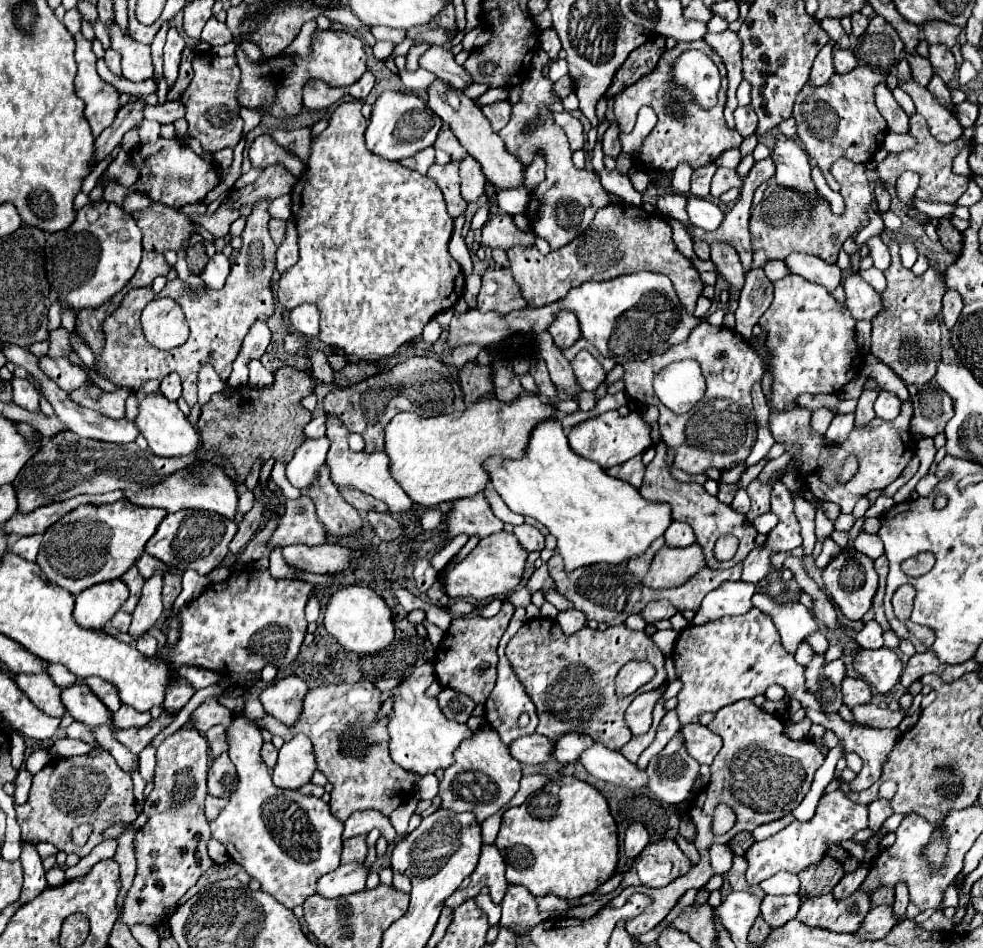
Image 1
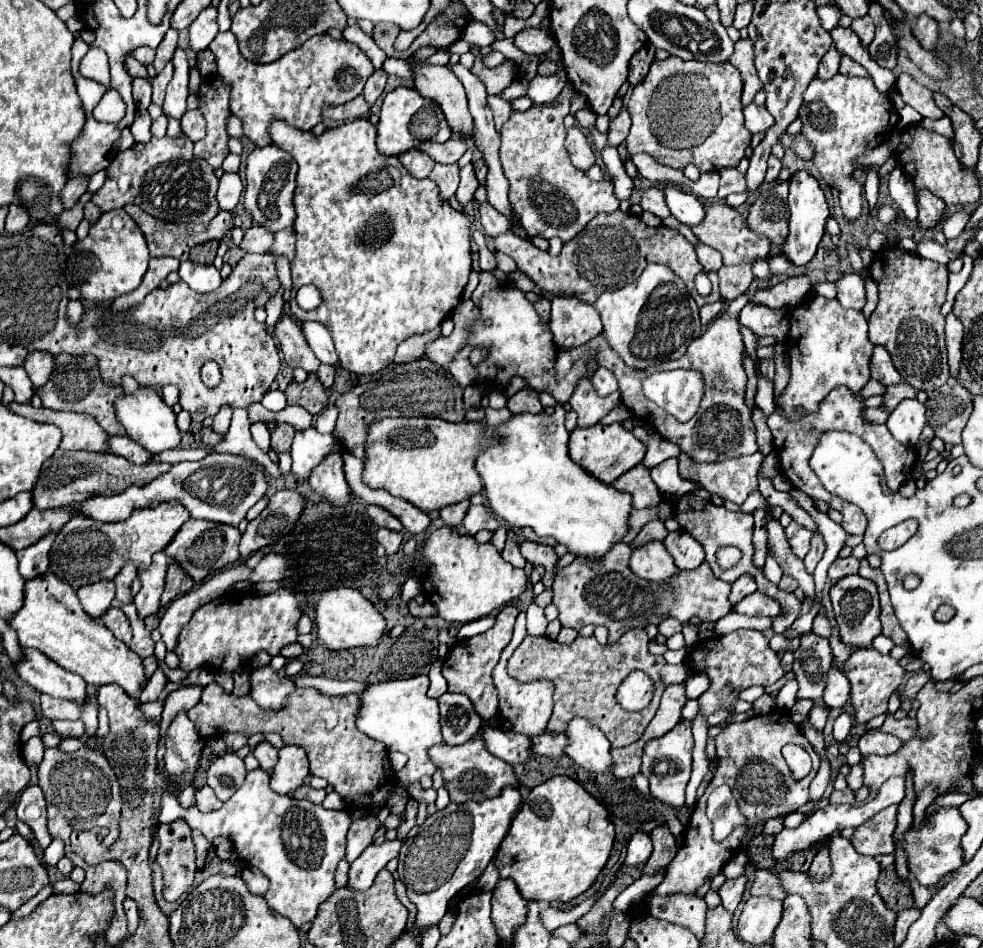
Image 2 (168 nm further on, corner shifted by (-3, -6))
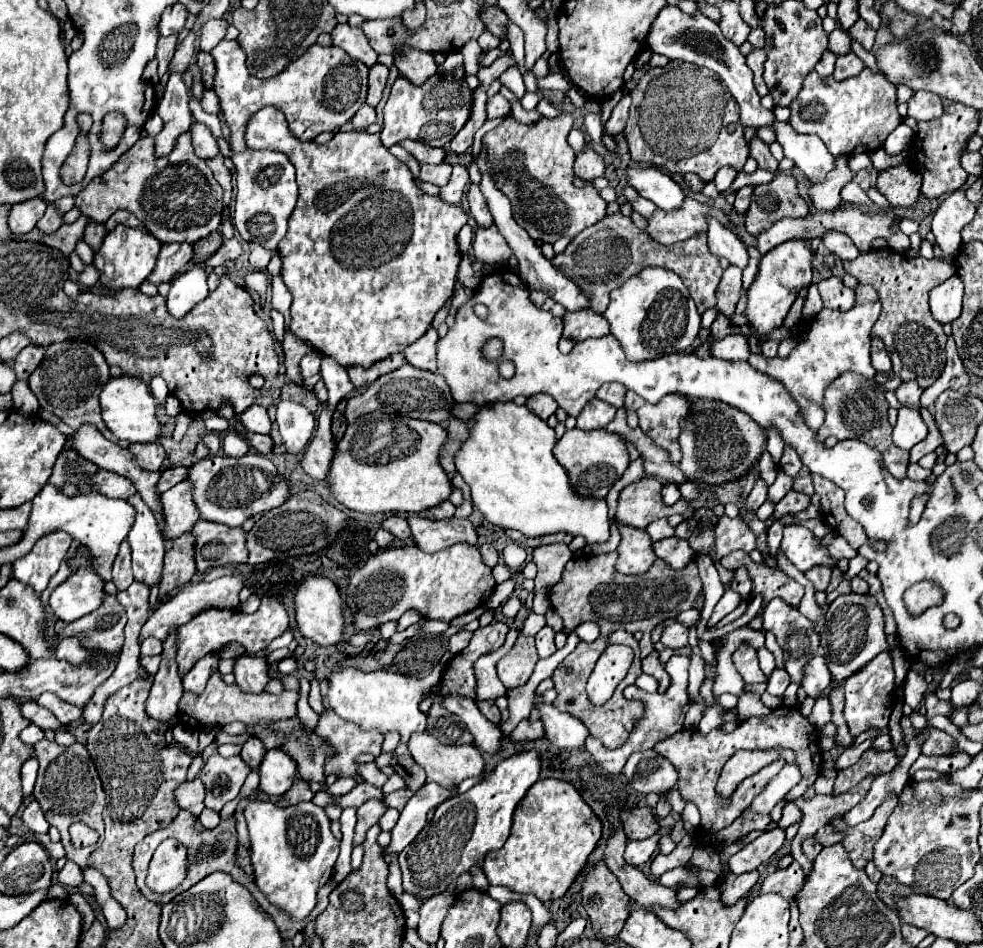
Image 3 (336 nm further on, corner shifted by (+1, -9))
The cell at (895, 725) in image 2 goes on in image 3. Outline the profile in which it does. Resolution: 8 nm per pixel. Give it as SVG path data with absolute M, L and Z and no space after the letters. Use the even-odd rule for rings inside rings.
M923 728L917 732L917 736L919 734L927 734L927 738L923 740L923 746L921 746L921 754L925 754L925 756L943 756L943 754L957 752L953 738L949 734L945 734L943 730Z

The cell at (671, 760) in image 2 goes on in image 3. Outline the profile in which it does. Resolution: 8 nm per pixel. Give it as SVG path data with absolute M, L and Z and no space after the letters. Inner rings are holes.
M643 750L631 754L627 760L623 774L631 782L631 786L641 794L663 794L663 790L671 790L677 784L677 770L667 762L667 758L655 754L655 750Z

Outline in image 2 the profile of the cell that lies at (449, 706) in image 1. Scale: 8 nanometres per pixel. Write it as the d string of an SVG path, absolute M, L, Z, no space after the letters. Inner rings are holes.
M445 693L439 697L441 731L447 745L461 745L473 739L481 727L481 717L475 715L475 707L467 695Z

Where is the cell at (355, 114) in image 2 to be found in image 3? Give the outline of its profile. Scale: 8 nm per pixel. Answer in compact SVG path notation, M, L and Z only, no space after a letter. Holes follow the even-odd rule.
M363 104L357 114L351 118L351 124L355 130L365 130L369 124L375 122L375 110L369 104Z

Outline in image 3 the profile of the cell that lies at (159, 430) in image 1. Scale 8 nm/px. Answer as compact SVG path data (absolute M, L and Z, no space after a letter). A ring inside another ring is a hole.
M119 376L111 378L107 386L101 392L101 412L107 428L113 432L115 438L119 440L129 440L129 442L157 442L159 432L161 432L161 422L157 418L157 404L153 394L149 392L147 384L143 384L135 376Z

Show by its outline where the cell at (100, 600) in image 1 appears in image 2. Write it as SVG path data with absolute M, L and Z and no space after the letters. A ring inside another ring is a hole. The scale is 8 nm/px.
M99 581L77 589L77 597L81 601L83 611L89 617L101 617L103 611L111 605L115 597L115 583L113 581Z

